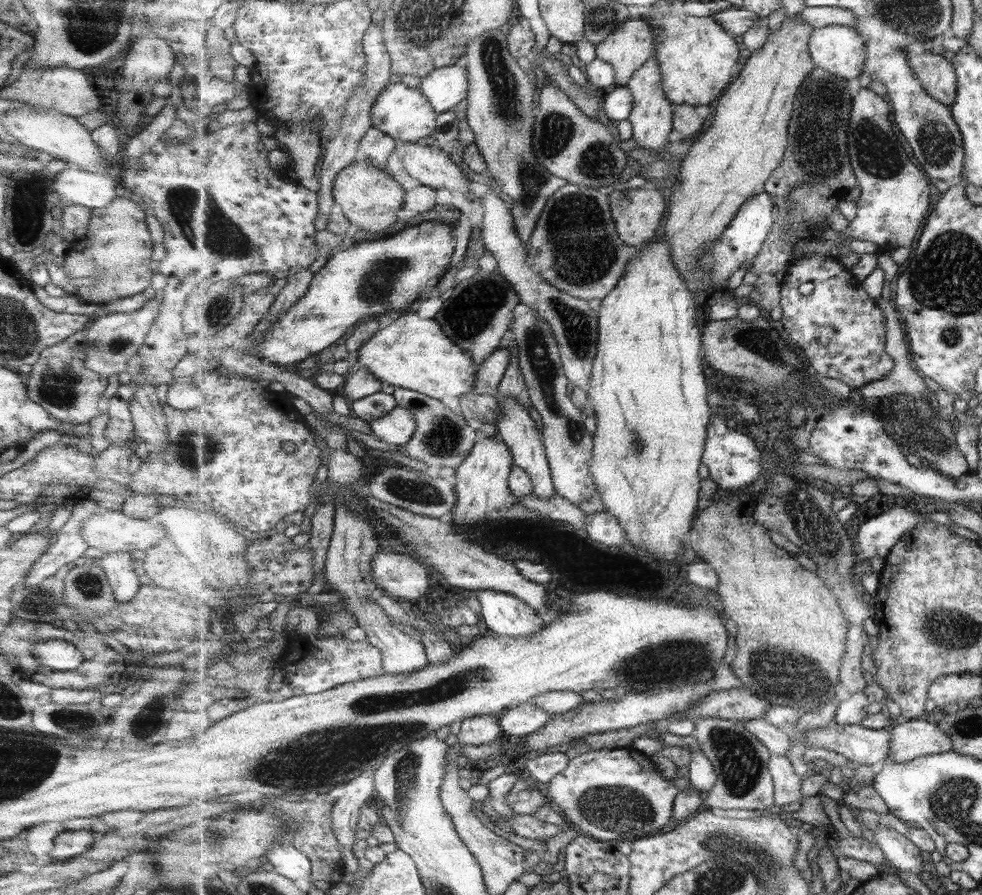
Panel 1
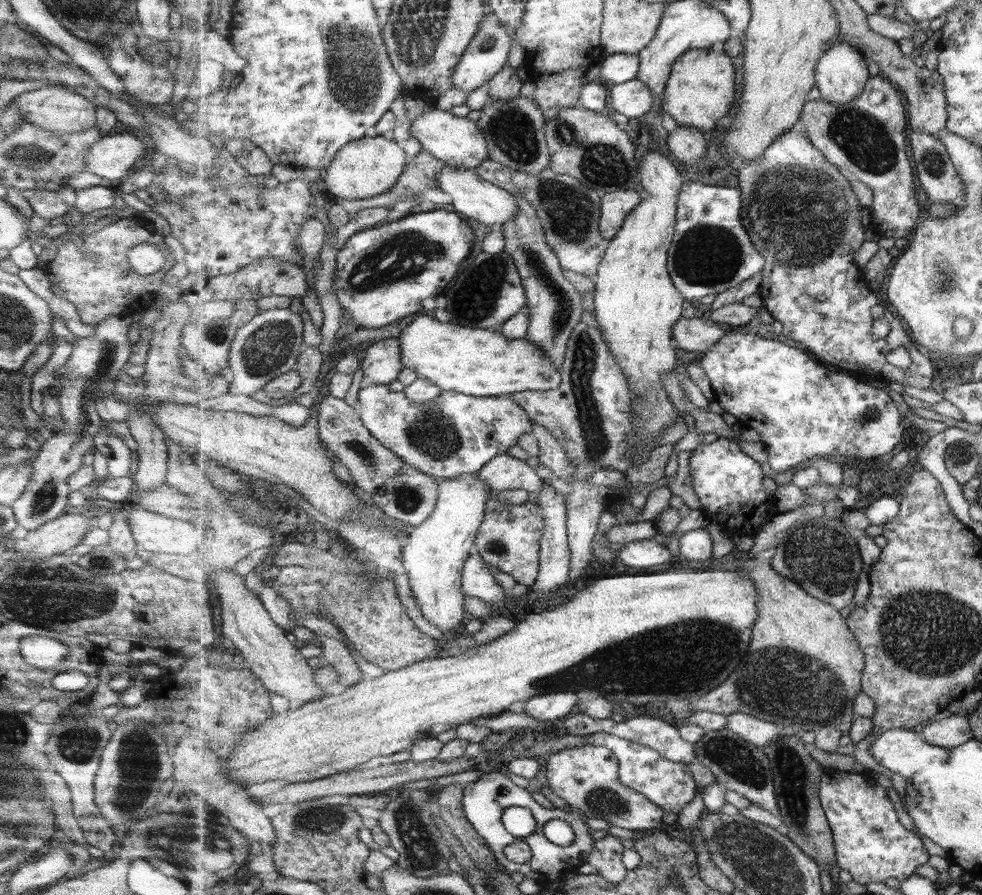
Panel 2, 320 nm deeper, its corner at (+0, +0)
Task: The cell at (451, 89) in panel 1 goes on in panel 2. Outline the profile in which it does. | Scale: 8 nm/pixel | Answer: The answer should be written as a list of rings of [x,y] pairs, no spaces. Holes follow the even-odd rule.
[[[486,16],[481,22],[478,33],[472,40],[472,43],[464,52],[460,63],[454,72],[454,86],[462,91],[474,91],[481,88],[498,73],[507,64],[509,52],[511,52],[511,30],[503,25],[500,20],[493,22],[489,16]]]

